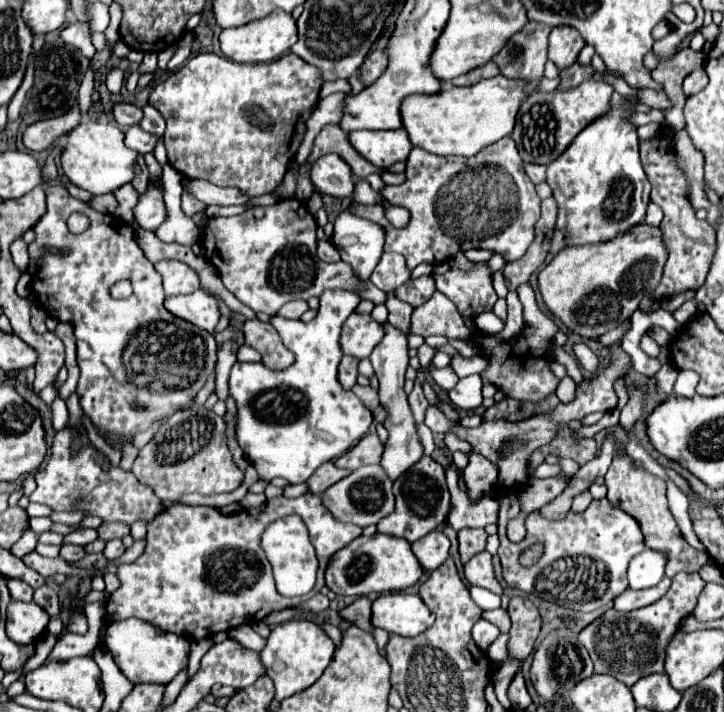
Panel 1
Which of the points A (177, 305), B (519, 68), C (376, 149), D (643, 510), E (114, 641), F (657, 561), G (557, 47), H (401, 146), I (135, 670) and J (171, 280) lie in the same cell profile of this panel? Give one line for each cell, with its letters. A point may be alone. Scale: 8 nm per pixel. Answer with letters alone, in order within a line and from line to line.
A
B
C H
D
E I
F
G
J

